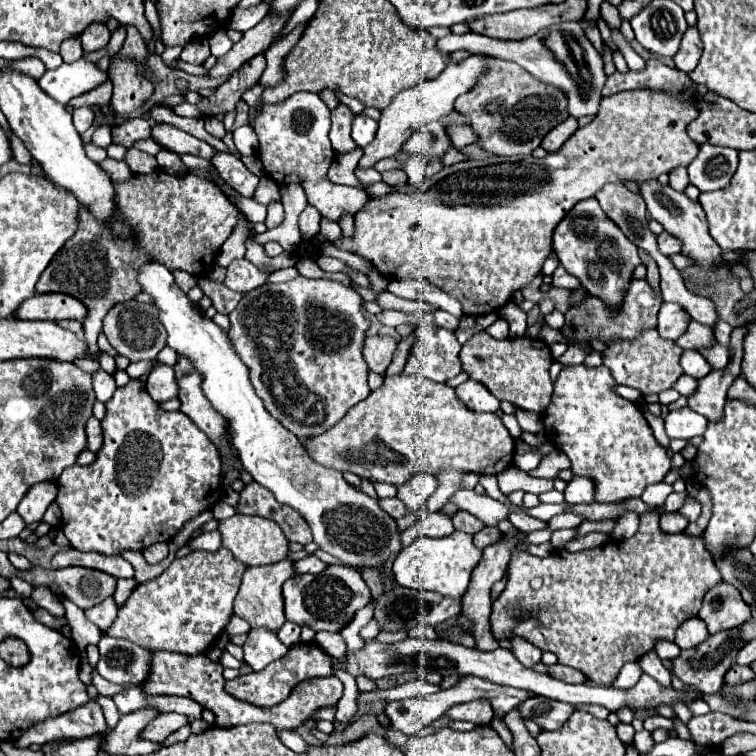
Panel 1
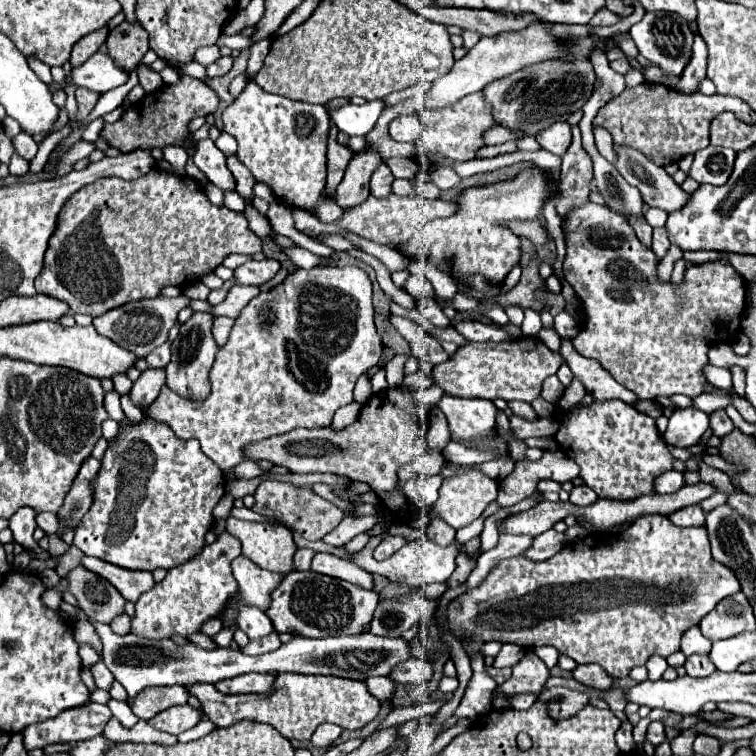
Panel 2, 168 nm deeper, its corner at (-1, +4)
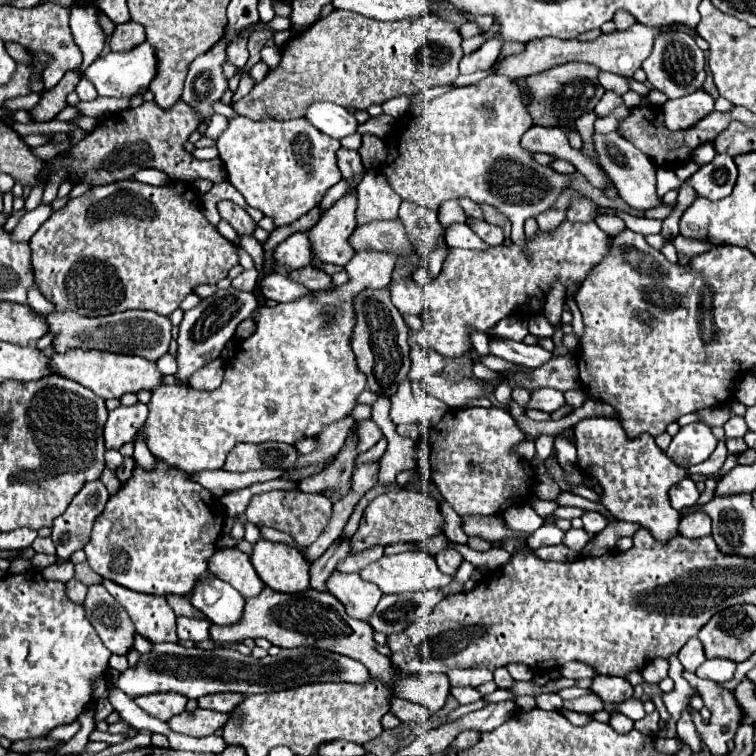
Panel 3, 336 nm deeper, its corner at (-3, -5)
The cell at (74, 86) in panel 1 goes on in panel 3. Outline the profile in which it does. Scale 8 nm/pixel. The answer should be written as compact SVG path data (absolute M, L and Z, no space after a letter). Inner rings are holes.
M145 41L129 51L113 53L109 51L107 57L99 57L91 67L89 67L89 79L93 81L97 93L101 97L133 97L149 89L153 75L157 75L157 57L155 49Z

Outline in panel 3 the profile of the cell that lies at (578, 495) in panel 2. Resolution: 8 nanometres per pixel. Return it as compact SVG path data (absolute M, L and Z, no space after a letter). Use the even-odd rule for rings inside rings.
M587 511L585 515L583 515L583 529L587 531L587 533L599 533L599 531L603 531L607 527L607 519L601 515L601 513L597 513L597 511Z

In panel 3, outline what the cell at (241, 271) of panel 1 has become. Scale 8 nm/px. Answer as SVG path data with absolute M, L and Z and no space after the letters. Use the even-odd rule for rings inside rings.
M265 275L261 281L261 293L265 295L265 299L273 299L277 303L289 303L293 299L301 299L305 295L311 295L313 291L305 289L305 285L289 279L289 277L283 277L283 275Z

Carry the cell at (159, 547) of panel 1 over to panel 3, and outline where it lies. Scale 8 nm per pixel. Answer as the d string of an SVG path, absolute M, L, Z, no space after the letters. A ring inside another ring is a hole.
M103 581L103 585L125 607L139 635L151 643L177 643L175 613L163 597L129 591L113 581Z

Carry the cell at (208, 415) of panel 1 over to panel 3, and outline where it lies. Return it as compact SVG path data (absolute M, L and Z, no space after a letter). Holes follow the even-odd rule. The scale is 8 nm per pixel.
M229 287L225 291L217 289L217 293L213 293L207 299L201 299L193 309L185 311L183 321L179 323L179 339L177 339L177 343L179 343L177 377L183 383L187 383L187 377L191 377L197 369L201 369L209 361L217 359L221 355L223 347L227 345L227 341L235 335L237 325L243 319L247 319L255 309L257 309L257 299L253 293Z

